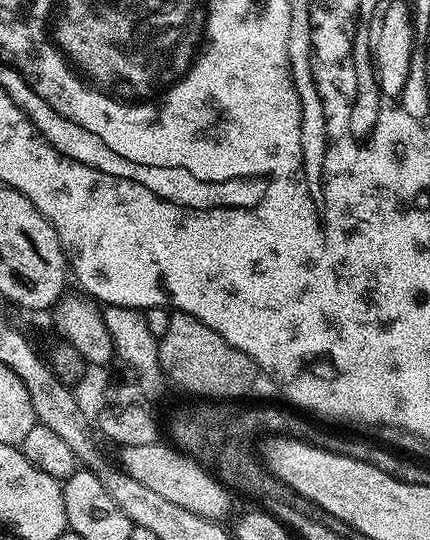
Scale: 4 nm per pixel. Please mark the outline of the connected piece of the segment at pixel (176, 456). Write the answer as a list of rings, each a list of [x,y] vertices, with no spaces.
[[[157,441],[153,444],[128,446],[125,452],[120,453],[123,455],[120,456],[118,465],[123,473],[128,474],[138,483],[145,484],[145,488],[150,488],[153,492],[161,492],[161,496],[165,496],[165,500],[171,501],[172,504],[181,504],[181,508],[202,518],[222,519],[222,514],[231,506],[232,495],[228,488],[194,459],[180,454],[175,446],[163,445],[162,441]]]

